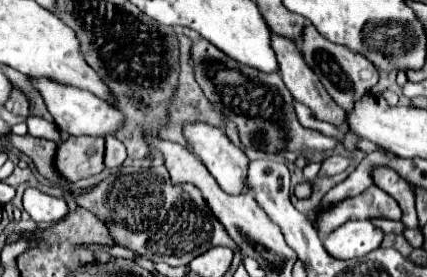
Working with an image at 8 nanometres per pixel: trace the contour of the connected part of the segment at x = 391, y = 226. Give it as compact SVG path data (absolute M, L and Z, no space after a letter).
M375 219L373 223L375 223L375 225L377 225L377 227L379 227L379 229L381 229L381 231L385 233L385 235L387 235L387 233L397 233L397 235L399 235L399 233L403 233L403 231L405 231L405 225L403 225L401 221L387 221L387 219Z

